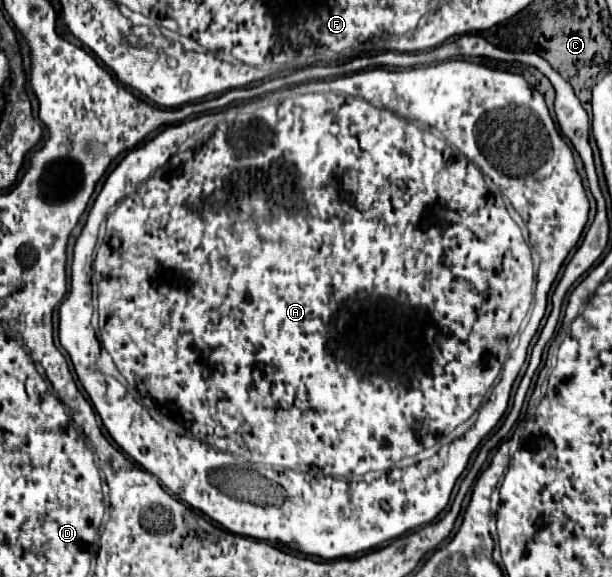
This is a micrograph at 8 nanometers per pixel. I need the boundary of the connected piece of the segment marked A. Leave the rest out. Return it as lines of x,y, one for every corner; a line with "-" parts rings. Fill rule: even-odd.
458,57
458,58
453,58
453,59
449,59
449,60
446,60
446,61
439,61
439,62
435,62
435,63
431,63
431,64
429,64
429,65
415,65
415,67
391,67
391,68
392,68
392,70
391,70
391,71
389,71
389,69
385,69
385,68
384,68
384,67
369,67
369,69
361,69
361,71
355,71
355,73
347,73
347,77
337,77
337,78
334,78
334,79
330,79
330,80
320,80
320,81
310,81
310,82
307,82
307,83
303,83
303,84
301,84
301,85
297,85
297,86
294,86
294,87
291,87
291,88
283,88
283,89
281,89
281,90
278,90
278,91
275,91
275,92
272,92
272,93
270,93
270,94
269,94
269,95
267,95
267,96
266,96
266,97
263,97
263,98
256,98
256,99
253,99
253,100
249,100
249,101
246,101
246,102
243,102
243,103
240,103
240,104
237,104
237,105
230,105
230,106
229,106
229,107
227,107
227,108
225,108
225,109
222,109
222,110
221,110
221,111
217,111
217,112
213,112
213,113
205,113
205,114
202,114
202,115
200,115
200,116
197,116
197,117
195,117
195,118
193,118
193,119
191,119
191,121
185,121
185,123
181,123
181,125
173,125
173,127
167,127
167,129
165,129
165,131
163,131
163,133
159,133
159,135
157,135
157,137
155,137
155,139
151,139
151,141
149,141
149,143
145,143
145,145
141,145
141,147
137,147
137,149
133,149
133,151
129,151
129,153
127,153
127,155
125,155
125,159
123,159
123,161
121,161
121,163
119,163
119,165
117,165
117,167
115,167
115,169
113,169
113,171
111,171
111,175
109,175
109,177
107,177
107,181
105,181
105,185
103,185
103,189
101,189
101,193
99,193
99,197
97,197
97,199
95,199
95,205
93,205
93,207
91,207
91,211
89,211
89,215
88,215
88,217
87,217
87,223
85,223
85,227
83,227
83,233
81,233
81,235
79,235
79,239
77,239
77,241
76,241
76,243
75,243
75,249
73,249
73,263
71,263
71,291
69,291
69,295
67,295
67,297
65,297
65,301
63,301
63,303
61,303
61,307
59,307
59,341
61,341
61,345
63,345
63,347
65,347
65,351
67,351
67,353
69,353
69,357
71,357
71,361
73,361
73,367
75,367
75,373
77,373
77,377
79,377
79,381
81,381
81,385
83,385
83,389
85,389
85,391
87,391
87,395
89,395
89,399
91,399
91,403
93,403
93,407
95,407
95,411
97,411
97,413
99,413
99,417
101,417
101,421
103,421
103,425
105,425
105,429
107,429
107,431
109,431
109,435
111,435
111,437
113,437
113,441
115,441
115,443
117,443
117,445
119,445
119,447
121,447
121,449
123,449
123,452
124,452
124,453
127,453
127,455
129,455
129,456
130,456
130,457
131,457
131,458
132,458
132,459
133,459
133,460
134,460
134,461
136,461
136,462
138,462
138,464
139,464
139,465
141,465
141,467
143,467
143,469
145,469
145,471
149,471
149,473
153,473
153,475
155,475
155,477
159,477
159,479
161,479
161,483
163,483
163,485
165,485
165,487
167,487
167,489
169,489
169,491
171,491
171,493
175,493
175,495
177,495
177,497
179,497
179,499
181,499
181,501
185,501
185,503
189,503
189,505
191,505
191,507
195,507
195,509
199,509
199,511
203,511
203,513
205,513
205,515
209,515
209,517
211,517
211,519
213,519
213,521
217,521
217,523
219,523
219,525
223,525
223,527
225,527
225,529
227,529
227,531
231,531
231,533
237,533
237,535
243,535
243,537
253,537
253,539
261,539
261,541
269,541
269,543
283,543
283,545
287,545
287,547
291,547
291,549
295,549
295,551
299,551
299,553
305,553
305,555
313,555
313,557
319,557
319,559
325,559
325,561
329,561
329,559
337,559
337,557
349,557
349,555
357,555
357,553
363,553
363,551
369,551
369,549
373,549
373,547
377,547
377,545
383,545
383,543
387,543
387,541
393,541
393,539
397,539
397,537
401,537
401,535
403,535
403,533
407,533
407,531
413,531
413,529
417,529
417,527
421,527
421,525
427,525
427,523
431,523
431,521
433,521
433,519
435,519
435,517
437,517
437,518
436,518
436,519
435,519
435,520
434,520
434,521
435,521
435,522
437,522
437,521
439,521
439,519
441,519
441,517
443,517
443,515
445,515
445,513
447,513
447,511
448,511
448,510
449,510
449,509
450,509
450,507
451,507
451,504
452,504
452,502
453,502
453,501
454,501
454,499
455,499
455,497
456,497
456,495
457,495
457,493
458,493
458,490
459,490
459,488
460,488
460,484
461,484
461,482
462,482
462,481
463,481
463,479
464,479
464,478
465,478
465,477
466,477
466,475
467,475
467,474
468,474
468,472
469,472
469,470
470,470
470,469
471,469
471,467
472,467
472,465
473,465
473,463
474,463
474,461
475,461
475,459
476,459
476,457
477,457
477,455
478,455
478,452
479,452
479,449
480,449
480,447
478,447
478,448
477,448
477,449
476,449
476,450
475,450
475,447
477,447
477,445
479,445
479,443
481,443
481,439
483,439
483,437
485,437
485,435
487,435
487,433
489,433
489,431
491,431
491,429
493,429
493,427
495,427
495,425
497,425
497,423
498,423
498,425
497,425
497,426
496,426
496,427
495,427
495,428
494,428
494,429
493,429
493,430
492,430
492,432
491,432
491,434
490,434
490,435
492,435
492,434
493,434
493,433
495,433
495,432
496,432
496,431
497,431
497,430
498,430
498,429
499,429
499,427
500,427
500,426
501,426
501,425
502,425
502,423
503,423
503,422
504,422
504,420
505,420
505,418
506,418
506,415
507,415
507,414
505,414
505,415
504,415
504,416
503,416
503,413
505,413
505,409
507,409
507,403
509,403
509,405
508,405
508,411
509,411
509,410
510,410
510,409
511,409
511,407
512,407
512,404
513,404
513,401
514,401
514,396
515,396
515,393
516,393
516,391
517,391
517,388
518,388
518,386
519,386
519,383
520,383
520,381
521,381
521,379
522,379
522,377
523,377
523,375
524,375
524,374
525,374
525,371
526,371
526,369
527,369
527,367
528,367
528,363
529,363
529,359
530,359
530,356
531,356
531,352
532,352
532,349
533,349
533,347
534,347
534,345
535,345
535,344
536,344
536,342
537,342
537,341
538,341
538,338
539,338
539,335
540,335
540,333
541,333
541,330
542,330
542,329
543,329
543,327
544,327
544,325
545,325
545,323
546,323
546,320
547,320
547,318
548,318
548,316
549,316
549,315
550,315
550,313
551,313
551,311
552,311
552,301
551,301
551,296
552,296
552,294
553,294
553,292
554,292
554,290
555,290
555,288
556,288
556,286
557,286
557,283
559,283
559,281
560,281
560,279
561,279
561,277
562,277
562,276
563,276
563,273
564,273
564,270
565,270
565,267
566,267
566,265
567,265
567,263
568,263
568,261
570,261
570,260
571,260
571,258
572,258
572,257
573,257
573,255
574,255
574,253
575,253
575,251
576,251
576,250
577,250
577,249
578,249
578,247
579,247
579,246
580,246
580,245
581,245
581,243
582,243
582,242
583,242
583,239
584,239
584,237
585,237
585,235
586,235
586,233
587,233
587,231
588,231
588,230
589,230
589,227
590,227
590,225
591,225
591,223
592,223
592,222
593,222
593,219
594,219
594,217
595,217
595,215
596,215
596,201
595,201
595,199
594,199
594,198
593,198
593,196
592,196
592,194
591,194
591,192
590,192
590,190
589,190
589,187
588,187
588,181
587,181
587,177
586,177
586,173
585,173
585,170
584,170
584,166
583,166
583,163
582,163
582,161
581,161
581,158
580,158
580,157
579,157
579,155
578,155
578,153
577,153
577,152
576,152
576,151
571,151
571,149
573,149
573,147
572,147
572,145
571,145
571,143
570,143
570,142
569,142
569,141
568,141
568,139
567,139
567,138
564,138
564,139
565,139
565,141
566,141
566,143
565,143
565,141
563,141
563,139
561,139
561,135
559,135
559,131
557,131
557,129
555,129
555,123
553,123
553,119
551,119
551,115
549,115
549,109
547,109
547,105
545,105
545,99
543,99
543,95
541,95
541,93
535,93
535,97
533,97
533,87
531,87
531,85
529,85
529,83
527,83
527,81
525,81
525,79
523,79
523,77
521,77
521,75
513,75
513,73
507,73
507,71
501,71
501,70
495,70
495,69
489,69
489,67
485,67
485,65
480,65
480,64
477,64
477,63
473,63
473,62
470,62
470,61
468,61
468,60
465,60
465,59
463,59
463,60
461,60
461,59
459,59
459,57
-
95,313
97,313
97,314
98,314
98,317
99,317
99,322
98,322
98,329
95,329
95,328
94,328
94,330
95,330
95,331
96,331
96,335
95,335
95,331
93,331
93,327
91,327
91,325
92,325
92,319
91,319
91,315
94,315
94,314
95,314
-
171,409
177,409
177,411
179,411
179,415
181,415
181,417
179,417
179,423
178,423
178,421
177,421
177,420
176,420
176,419
174,419
174,418
173,418
173,417
170,417
170,416
169,416
169,415
165,415
165,414
163,414
163,413
160,413
160,411
171,411

